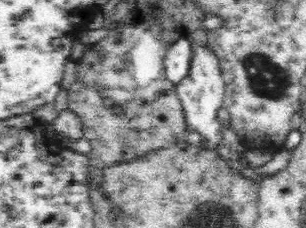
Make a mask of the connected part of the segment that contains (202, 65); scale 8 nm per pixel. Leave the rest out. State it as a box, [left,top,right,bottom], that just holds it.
[177,42,226,148]

